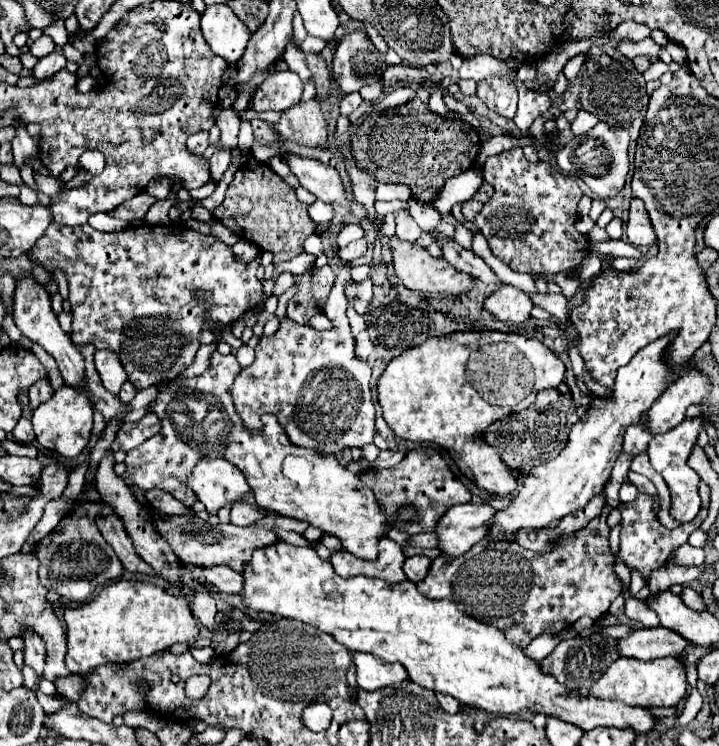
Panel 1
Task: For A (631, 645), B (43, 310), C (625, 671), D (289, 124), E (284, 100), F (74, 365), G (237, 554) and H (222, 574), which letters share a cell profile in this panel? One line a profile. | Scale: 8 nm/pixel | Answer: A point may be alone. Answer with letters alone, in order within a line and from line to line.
A
B F
C
D
E
G
H

